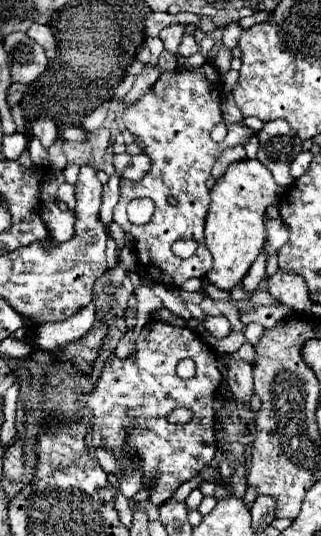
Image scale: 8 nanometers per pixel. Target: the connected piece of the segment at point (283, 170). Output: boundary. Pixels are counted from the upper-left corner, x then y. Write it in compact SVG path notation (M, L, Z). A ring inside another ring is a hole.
M282 119L264 123L258 141L258 159L272 171L278 187L288 187L294 181L290 175L290 163L302 151L302 141Z

